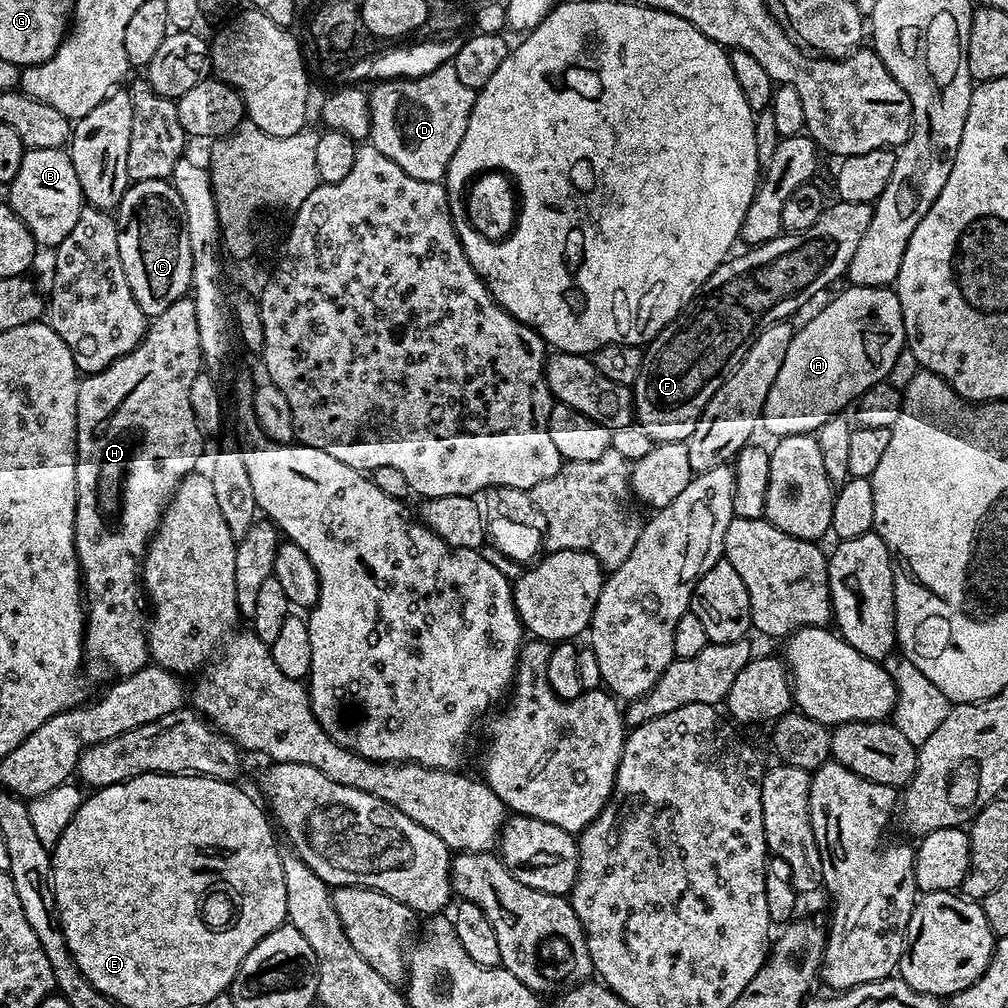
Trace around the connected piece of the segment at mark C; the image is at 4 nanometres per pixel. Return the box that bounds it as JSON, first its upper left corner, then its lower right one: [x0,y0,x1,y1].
[115,180,192,306]

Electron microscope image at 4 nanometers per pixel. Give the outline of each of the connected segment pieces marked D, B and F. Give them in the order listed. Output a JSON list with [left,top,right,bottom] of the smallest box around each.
[[368,62,476,182],[6,148,86,250],[634,202,872,443]]

